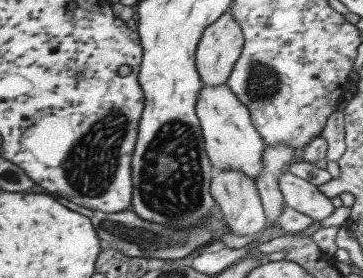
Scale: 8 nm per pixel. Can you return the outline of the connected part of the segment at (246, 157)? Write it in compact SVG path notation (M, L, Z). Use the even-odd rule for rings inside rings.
M225 84L202 85L196 96L194 111L199 121L206 156L212 164L212 171L234 168L250 176L252 181L256 181L262 168L260 154L264 150L265 143L250 122L248 108L242 105L242 102L236 98L236 94L232 93Z

